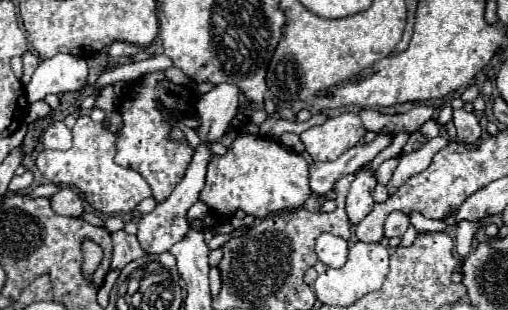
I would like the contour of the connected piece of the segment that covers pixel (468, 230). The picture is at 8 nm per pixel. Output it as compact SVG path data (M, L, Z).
M462 221L458 223L458 233L456 233L456 251L460 255L460 261L466 259L466 255L470 253L470 245L472 245L472 239L474 239L474 233L476 229L480 227L480 223L470 223L470 221Z

